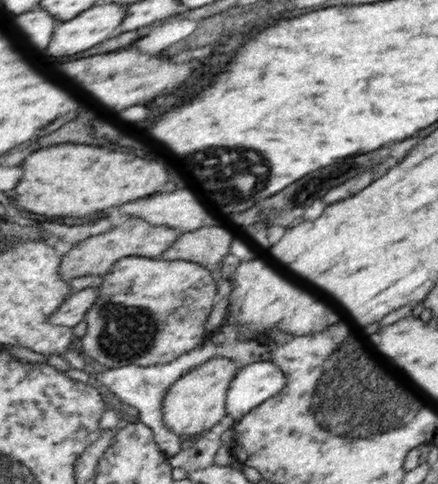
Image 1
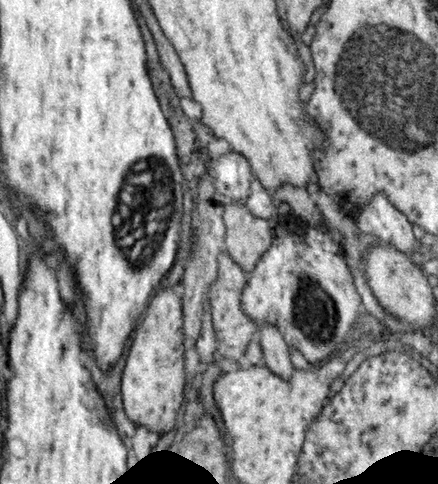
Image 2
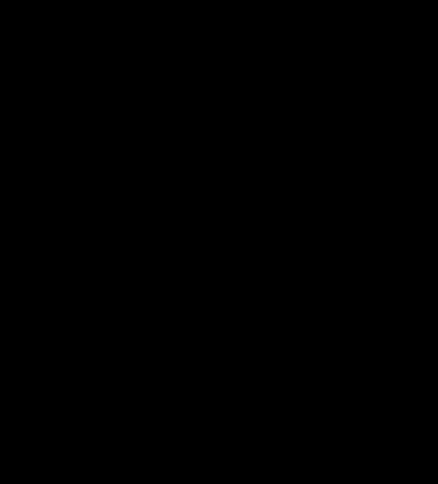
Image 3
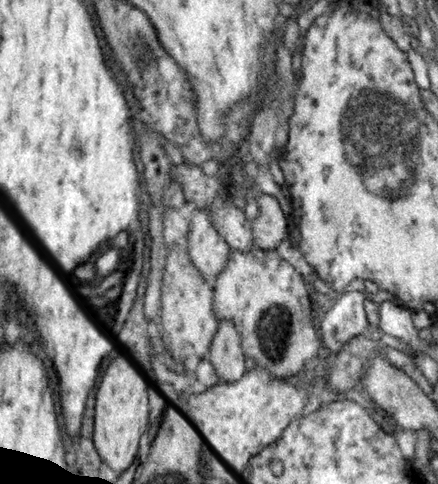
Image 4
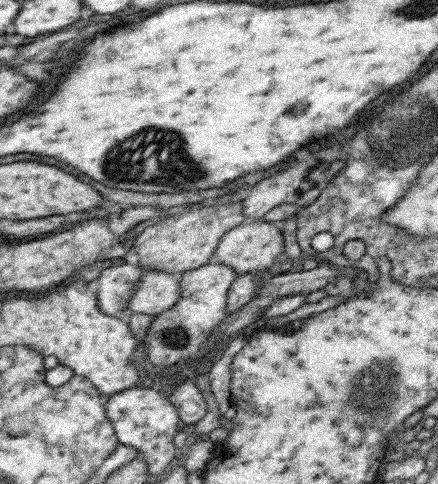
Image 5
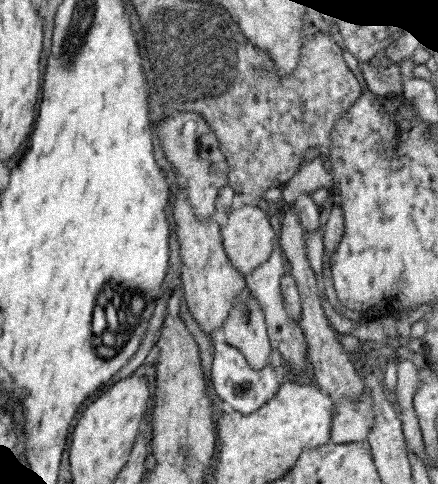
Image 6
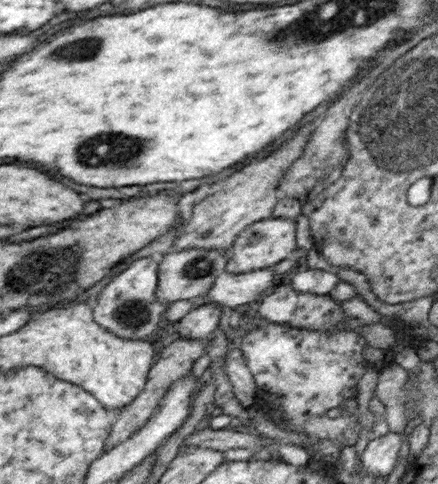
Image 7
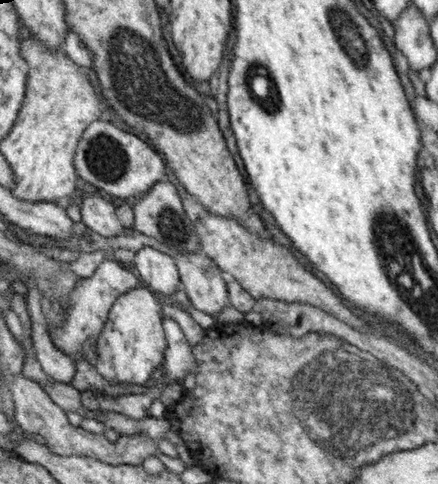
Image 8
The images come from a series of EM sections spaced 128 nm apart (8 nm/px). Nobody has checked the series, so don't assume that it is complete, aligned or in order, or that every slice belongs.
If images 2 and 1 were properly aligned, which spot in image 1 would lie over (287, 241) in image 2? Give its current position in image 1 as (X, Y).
(214, 290)

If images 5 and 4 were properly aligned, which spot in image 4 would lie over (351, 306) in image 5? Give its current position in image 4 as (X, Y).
(291, 137)

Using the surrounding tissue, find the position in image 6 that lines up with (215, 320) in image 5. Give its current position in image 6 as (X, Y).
(298, 306)

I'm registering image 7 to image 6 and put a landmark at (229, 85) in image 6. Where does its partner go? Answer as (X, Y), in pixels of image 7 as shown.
(391, 170)

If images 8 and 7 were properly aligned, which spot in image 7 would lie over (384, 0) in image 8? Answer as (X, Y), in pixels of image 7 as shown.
(22, 14)

